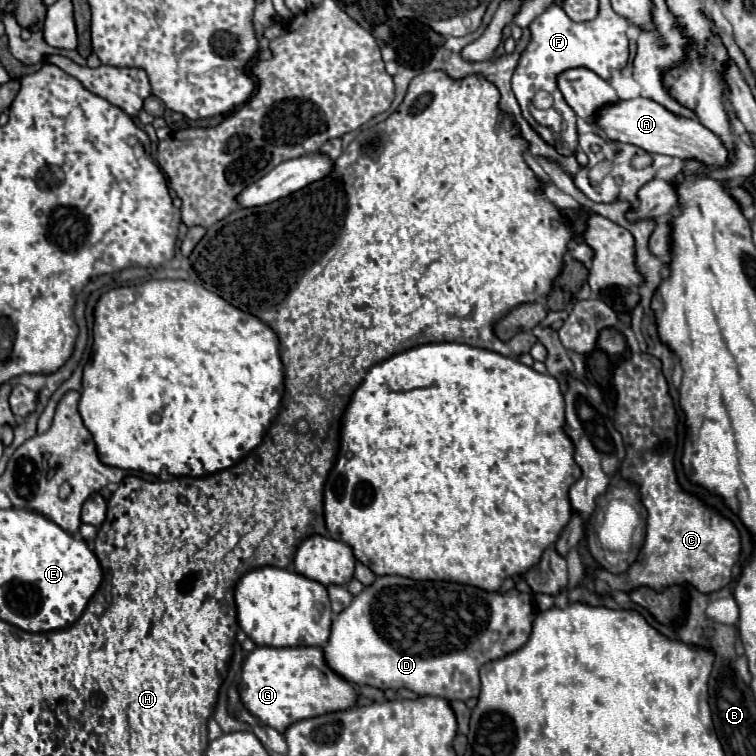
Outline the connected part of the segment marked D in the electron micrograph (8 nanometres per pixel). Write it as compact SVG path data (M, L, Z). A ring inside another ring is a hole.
M378 577L374 585L354 597L354 601L336 617L328 645L324 647L328 665L354 685L372 685L378 689L410 689L418 695L460 699L478 697L478 671L486 661L494 661L520 649L530 637L534 605L530 593L510 589L506 593L488 593L472 585L446 581L414 581L408 577Z

